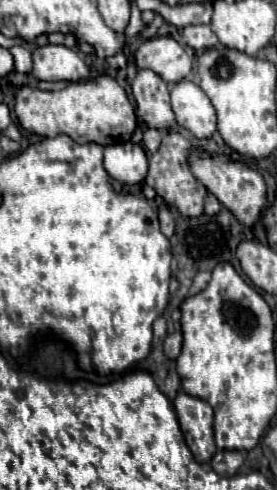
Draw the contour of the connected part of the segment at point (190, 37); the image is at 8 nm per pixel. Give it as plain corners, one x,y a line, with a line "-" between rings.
197,24
197,26
187,26
183,28
181,32
181,40
183,44
187,44
189,48
197,50
197,52
203,52
203,50
209,50
209,48
215,48
219,44
217,36
213,34
213,30
205,24

